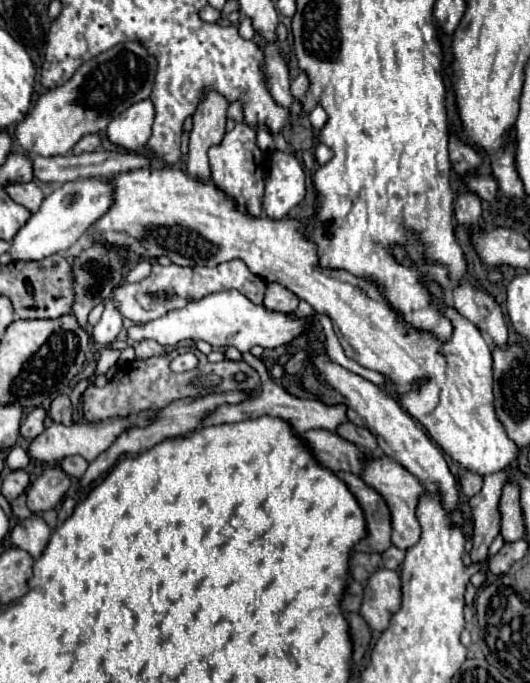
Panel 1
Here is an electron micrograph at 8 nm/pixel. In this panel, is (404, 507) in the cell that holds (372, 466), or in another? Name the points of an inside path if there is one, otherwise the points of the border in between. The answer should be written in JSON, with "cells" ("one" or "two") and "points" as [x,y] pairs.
{"cells":"one","points":[[382,488]]}

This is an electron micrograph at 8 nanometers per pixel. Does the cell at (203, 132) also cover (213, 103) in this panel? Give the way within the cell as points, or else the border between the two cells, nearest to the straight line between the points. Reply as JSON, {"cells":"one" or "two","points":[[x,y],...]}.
{"cells":"one","points":[[211,122]]}

